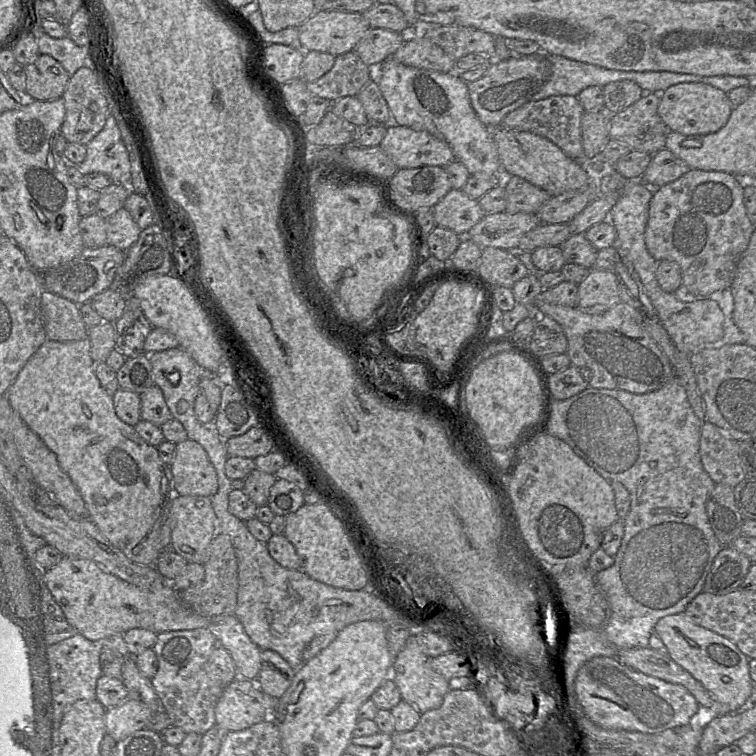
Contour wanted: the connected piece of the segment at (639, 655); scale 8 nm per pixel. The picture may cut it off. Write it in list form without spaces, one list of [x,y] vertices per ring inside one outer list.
[[[647,646],[620,649],[616,658],[621,663],[644,674],[682,685],[695,697],[699,705],[712,709],[717,715],[736,712],[730,711],[726,704],[715,699],[698,680],[674,662],[669,655],[663,655]]]

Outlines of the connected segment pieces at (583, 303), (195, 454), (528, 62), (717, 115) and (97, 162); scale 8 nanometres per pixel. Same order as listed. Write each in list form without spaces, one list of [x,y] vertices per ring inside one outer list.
[[[590,269],[578,284],[577,307],[590,314],[601,314],[620,301],[613,271]]]
[[[194,440],[176,444],[170,470],[174,495],[212,497],[218,490],[215,468],[206,451]]]
[[[543,54],[513,56],[504,61],[493,60],[485,75],[467,83],[470,102],[479,120],[488,128],[501,125],[506,115],[525,103],[547,82],[551,73],[550,63]]]
[[[679,83],[661,95],[658,114],[670,131],[695,136],[720,130],[727,123],[732,109],[727,93],[718,88],[705,83]]]
[[[113,115],[107,117],[102,130],[85,146],[86,157],[77,165],[82,174],[103,173],[114,184],[129,186],[130,159]]]

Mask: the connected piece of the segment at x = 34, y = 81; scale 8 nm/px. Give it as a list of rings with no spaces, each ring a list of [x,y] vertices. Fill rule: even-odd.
[[[40,54],[37,59],[23,65],[26,74],[25,92],[39,101],[61,98],[71,76],[53,57]]]

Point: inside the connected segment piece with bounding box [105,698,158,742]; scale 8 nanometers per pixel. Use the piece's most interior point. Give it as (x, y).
(132, 715)

